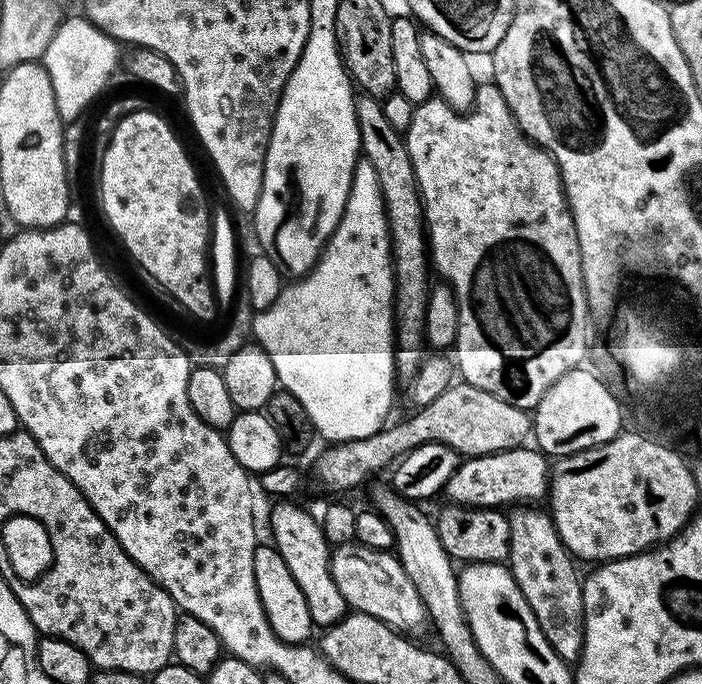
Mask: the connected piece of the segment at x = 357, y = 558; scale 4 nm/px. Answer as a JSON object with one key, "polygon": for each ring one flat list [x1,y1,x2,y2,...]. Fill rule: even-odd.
{"polygon":[[355,542,342,544,331,553,330,567,349,609,372,615,395,630,416,628,426,620,424,603,418,590,414,590,414,582,410,582,406,570,391,551,376,552]]}

